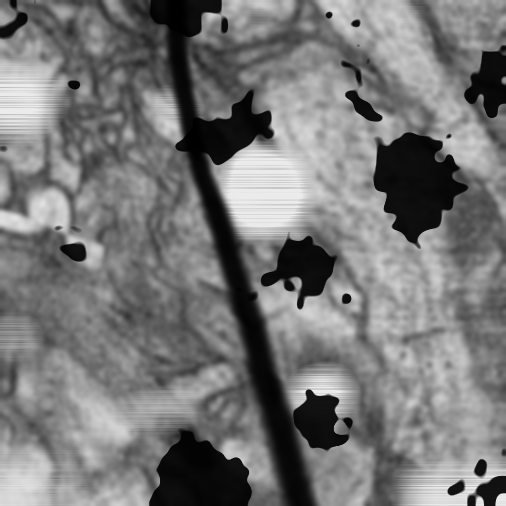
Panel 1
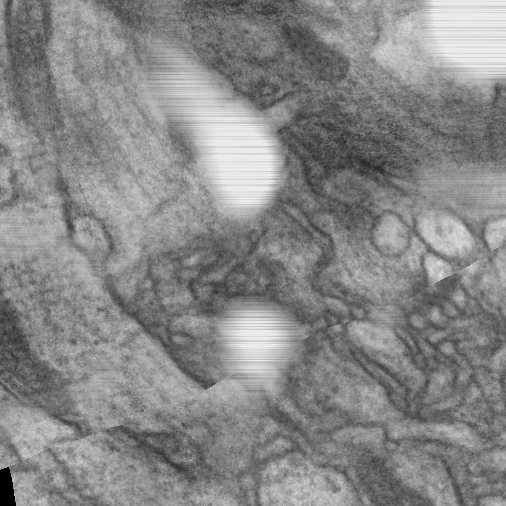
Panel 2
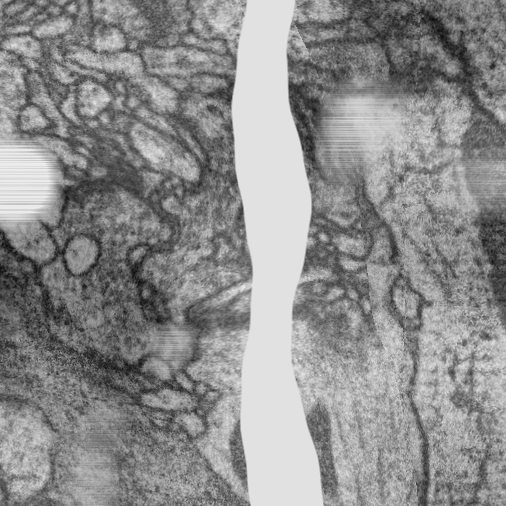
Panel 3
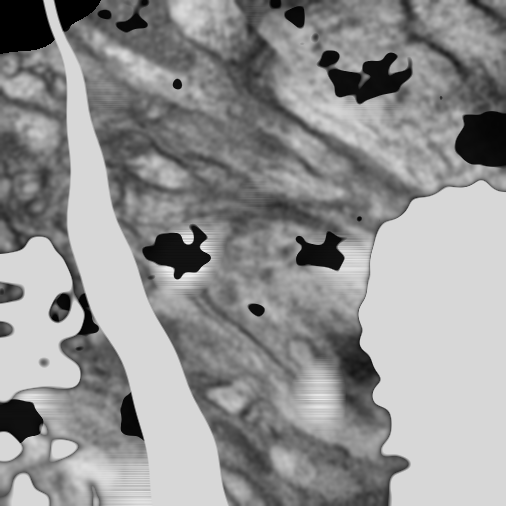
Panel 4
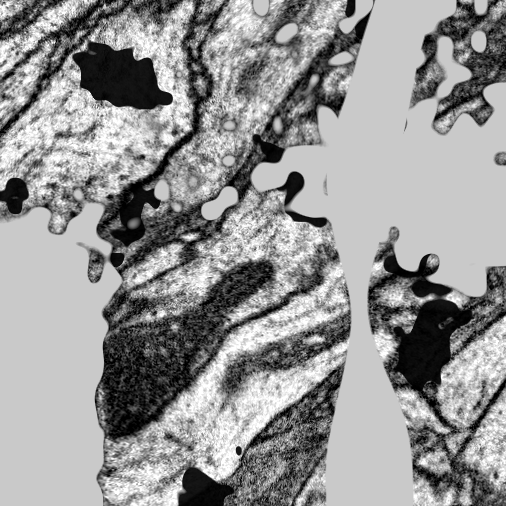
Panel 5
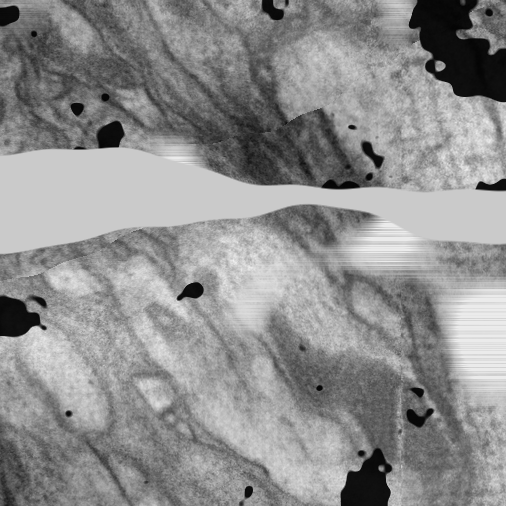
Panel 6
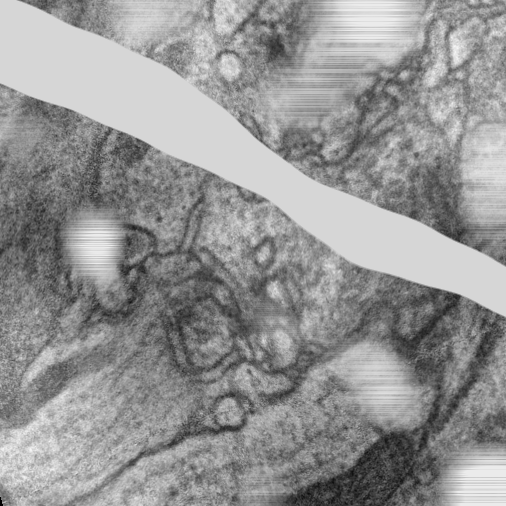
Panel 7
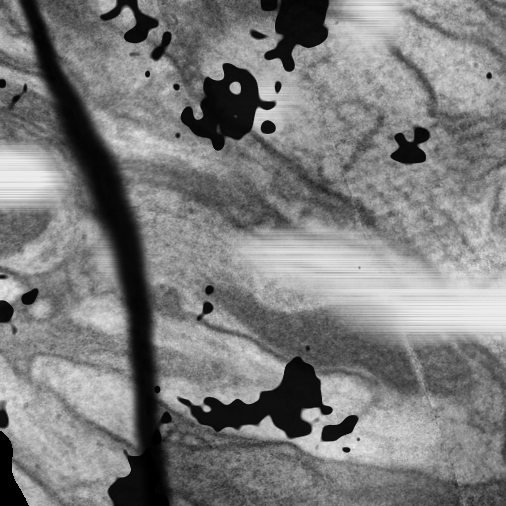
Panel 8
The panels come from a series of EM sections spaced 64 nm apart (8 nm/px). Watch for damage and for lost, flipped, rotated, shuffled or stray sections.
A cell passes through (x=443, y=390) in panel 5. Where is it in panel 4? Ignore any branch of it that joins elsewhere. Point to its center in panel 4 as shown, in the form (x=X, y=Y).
(x=28, y=447)

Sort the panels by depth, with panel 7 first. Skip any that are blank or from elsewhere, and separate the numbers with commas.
7, 3, 2, 1, 4, 6, 8, 5

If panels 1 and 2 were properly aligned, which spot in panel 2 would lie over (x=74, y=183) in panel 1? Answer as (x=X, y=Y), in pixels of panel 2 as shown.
(x=429, y=264)

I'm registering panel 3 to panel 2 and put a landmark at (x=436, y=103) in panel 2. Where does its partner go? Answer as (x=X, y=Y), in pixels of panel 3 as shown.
(x=13, y=380)

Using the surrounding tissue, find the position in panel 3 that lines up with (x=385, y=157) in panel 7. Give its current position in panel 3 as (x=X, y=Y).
(x=204, y=123)

